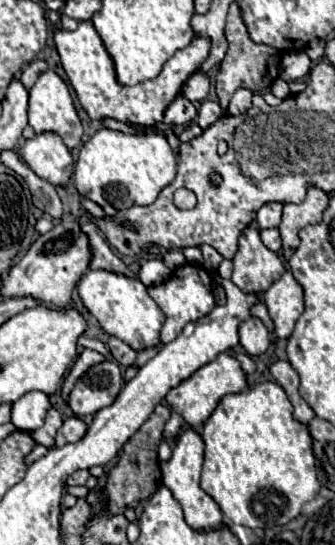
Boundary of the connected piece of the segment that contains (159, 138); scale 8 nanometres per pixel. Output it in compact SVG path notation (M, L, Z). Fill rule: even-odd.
M103 128L83 144L75 164L73 184L81 196L87 196L99 206L103 206L103 200L117 210L149 206L155 202L159 192L173 182L177 166L175 160L177 156L163 134L133 136Z

